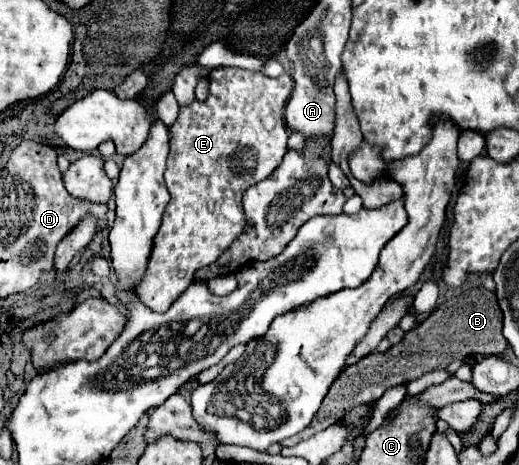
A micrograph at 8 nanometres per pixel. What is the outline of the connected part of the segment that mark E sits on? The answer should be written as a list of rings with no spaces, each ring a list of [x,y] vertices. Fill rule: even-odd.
[[[216,68],[208,76],[210,96],[206,102],[194,100],[180,106],[178,120],[170,126],[170,156],[168,170],[164,174],[170,192],[162,226],[154,236],[152,254],[148,266],[134,286],[134,294],[154,312],[164,312],[172,302],[192,284],[198,268],[210,266],[230,244],[242,234],[246,218],[242,210],[242,194],[252,184],[268,178],[288,152],[288,126],[284,122],[284,106],[294,88],[294,80],[288,74],[270,78],[264,74],[248,72],[242,68]]]

